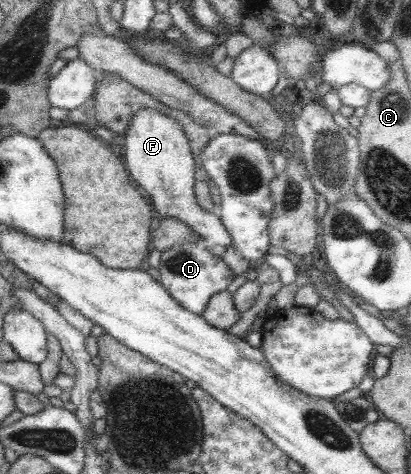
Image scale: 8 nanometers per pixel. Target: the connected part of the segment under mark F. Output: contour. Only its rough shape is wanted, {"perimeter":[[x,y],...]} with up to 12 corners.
{"perimeter":[[144,108],[125,134],[130,174],[163,217],[210,246],[227,229],[194,204],[184,126]]}

